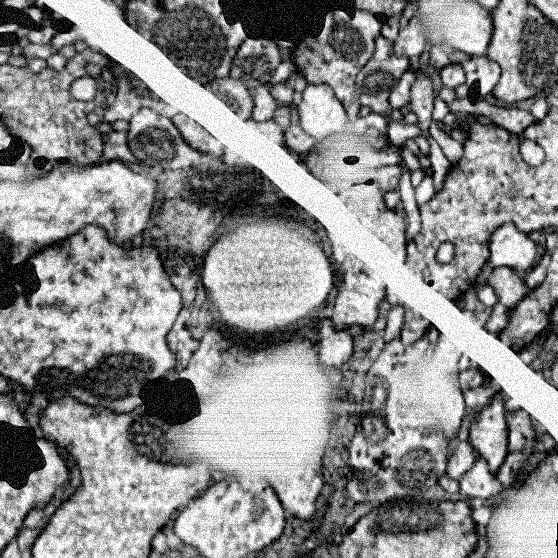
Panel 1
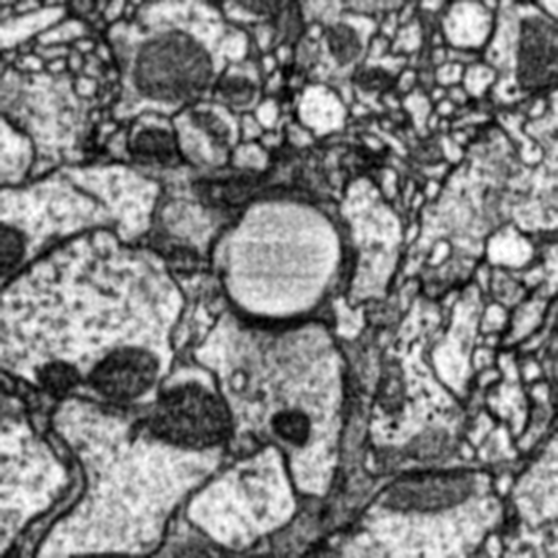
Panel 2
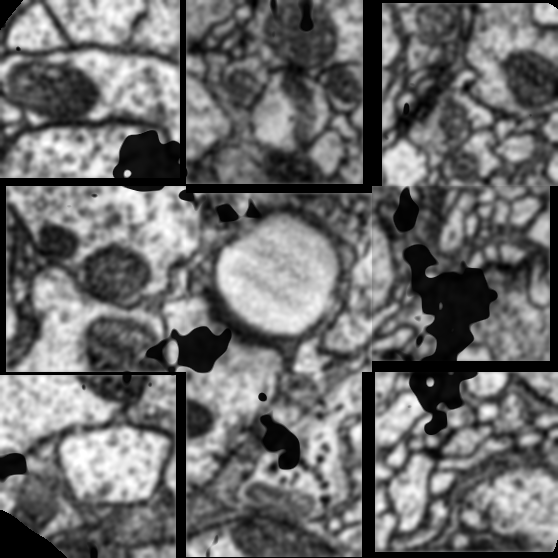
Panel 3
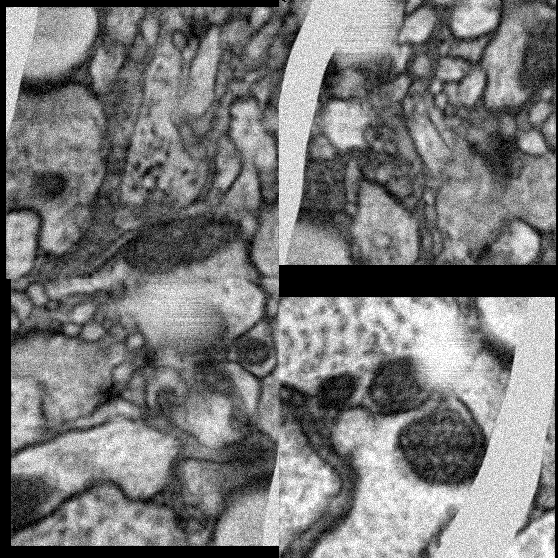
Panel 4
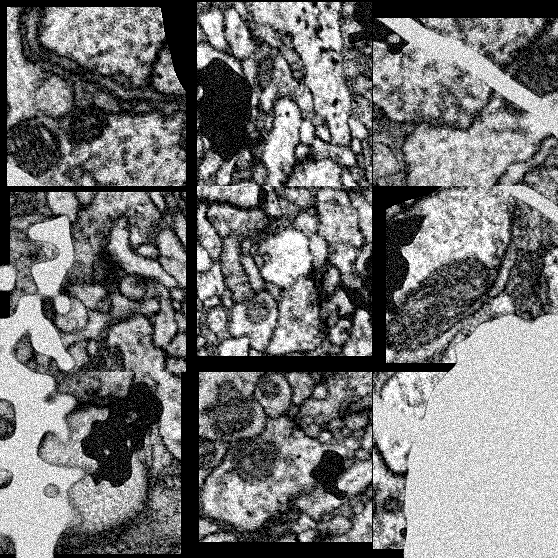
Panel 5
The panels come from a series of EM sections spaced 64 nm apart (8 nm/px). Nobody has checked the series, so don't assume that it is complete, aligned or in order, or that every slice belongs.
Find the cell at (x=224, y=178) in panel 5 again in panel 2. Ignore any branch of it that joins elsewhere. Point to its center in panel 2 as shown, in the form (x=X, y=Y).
(x=532, y=277)

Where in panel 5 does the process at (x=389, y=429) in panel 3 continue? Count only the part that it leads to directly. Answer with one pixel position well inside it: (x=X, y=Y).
(x=277, y=154)

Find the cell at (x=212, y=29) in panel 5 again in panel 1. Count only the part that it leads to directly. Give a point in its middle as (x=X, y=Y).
(x=478, y=483)

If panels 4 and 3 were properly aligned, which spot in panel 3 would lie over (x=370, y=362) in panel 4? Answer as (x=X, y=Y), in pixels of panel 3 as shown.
(x=101, y=237)

